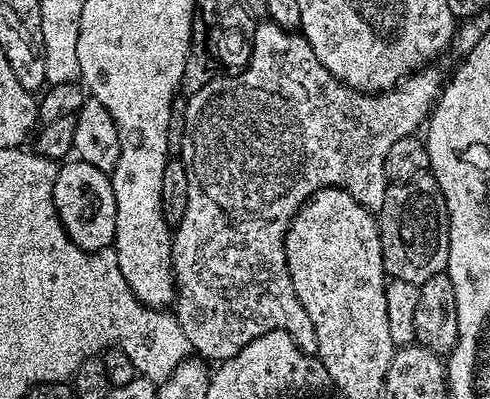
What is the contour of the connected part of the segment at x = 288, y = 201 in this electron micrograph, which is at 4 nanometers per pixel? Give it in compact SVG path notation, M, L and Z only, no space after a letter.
M260 21L256 23L256 31L252 35L252 58L248 60L247 68L239 73L228 73L223 77L217 77L210 81L210 85L202 85L198 93L187 96L188 104L184 107L182 118L184 120L184 136L178 140L179 158L183 160L186 169L186 180L189 181L189 200L186 201L185 215L180 223L175 224L172 236L172 274L176 276L176 297L174 300L174 314L182 325L182 333L186 333L188 346L197 356L205 360L223 361L234 357L250 341L262 337L271 331L285 331L296 338L300 348L309 353L315 352L316 334L314 325L298 297L294 293L294 285L290 281L290 273L286 265L286 249L284 238L288 234L288 226L296 215L296 210L315 193L323 187L340 187L348 191L354 201L358 201L373 213L379 213L384 204L384 199L390 190L389 180L384 172L386 165L386 153L390 153L394 141L402 141L402 137L416 135L416 127L425 122L431 116L432 108L438 95L428 95L428 91L436 91L432 87L416 87L412 95L408 95L408 87L401 82L390 91L379 93L365 93L356 91L353 87L347 87L339 83L334 76L314 57L314 49L310 49L308 40L303 34L296 31L282 29L277 23L271 21Z

